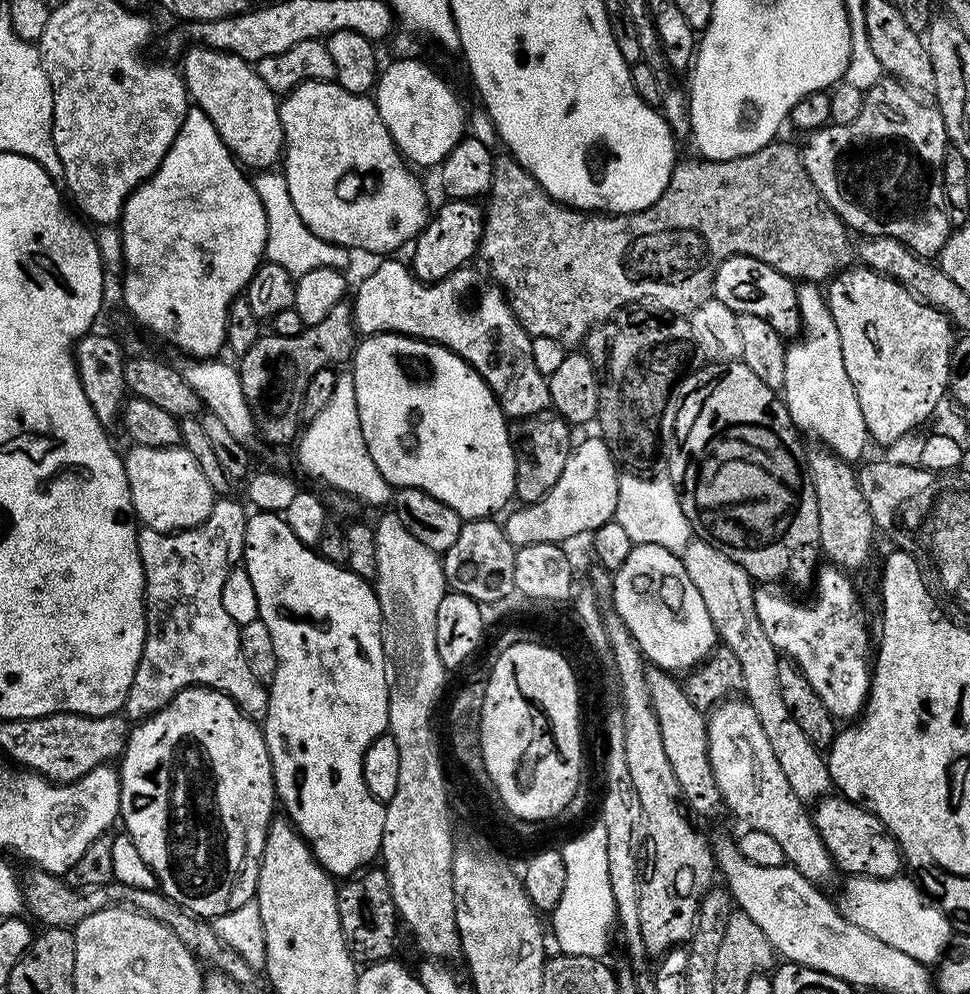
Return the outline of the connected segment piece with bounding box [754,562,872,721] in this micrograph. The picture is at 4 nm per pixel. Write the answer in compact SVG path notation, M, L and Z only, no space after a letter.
M831 562L825 565L814 577L814 589L816 588L820 597L813 604L799 604L798 601L791 600L786 593L775 592L772 589L775 587L760 586L755 589L754 606L758 610L758 622L762 622L762 630L766 630L766 638L770 638L777 653L795 663L806 682L814 686L814 694L822 698L826 710L830 710L833 718L851 721L864 711L864 703L868 700L868 688L872 684L868 632L864 626L864 612L860 609L860 596L852 585L853 577Z

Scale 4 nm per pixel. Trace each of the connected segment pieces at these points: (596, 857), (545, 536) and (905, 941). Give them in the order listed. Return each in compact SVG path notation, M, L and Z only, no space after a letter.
M593 822L581 836L562 845L566 866L566 890L558 906L552 909L550 932L556 935L556 944L566 956L603 957L608 948L608 931L613 931L616 919L614 894L610 890L610 870L606 866L606 826Z
M603 439L584 440L575 445L565 468L562 470L562 478L558 478L558 482L554 482L551 487L550 494L546 494L545 498L540 499L536 503L521 505L504 521L504 529L510 542L516 547L522 545L534 545L538 542L546 542L547 544L564 544L565 541L574 538L580 534L590 534L594 532L598 526L604 525L608 520L613 519L616 504L618 502L618 488L620 486L620 476L617 461L613 460L612 452L604 443Z
M863 874L849 875L840 892L838 907L846 919L854 922L854 926L862 926L866 934L874 934L874 938L882 938L886 946L894 946L894 950L910 954L910 958L920 964L932 966L945 955L953 939L952 928L947 918L920 893L919 886L906 876L901 874L879 880Z

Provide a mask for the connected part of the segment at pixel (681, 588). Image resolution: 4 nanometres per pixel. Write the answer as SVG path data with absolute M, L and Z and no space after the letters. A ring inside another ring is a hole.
M662 546L632 547L630 558L612 576L610 603L638 642L644 660L669 674L680 674L704 663L717 647L716 628L710 622L698 586L690 582L683 559Z

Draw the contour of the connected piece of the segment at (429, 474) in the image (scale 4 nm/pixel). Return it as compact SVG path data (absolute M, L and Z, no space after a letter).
M377 332L374 336L365 336L356 345L350 361L350 371L354 378L354 394L358 398L358 422L362 422L362 438L366 438L366 450L374 458L374 466L382 470L382 478L396 488L417 488L434 494L438 502L446 502L464 520L478 520L491 517L516 491L516 459L512 453L512 440L508 436L509 421L494 398L490 386L480 377L461 356L440 344L431 344L429 340L417 340L414 336L399 336L396 332Z

